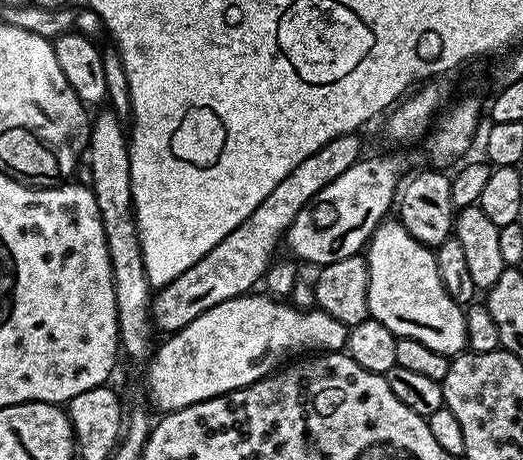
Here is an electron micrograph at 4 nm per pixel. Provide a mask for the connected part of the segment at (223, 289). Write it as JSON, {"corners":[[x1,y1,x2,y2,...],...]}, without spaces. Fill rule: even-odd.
{"corners":[[357,134,341,135,332,141,328,141,316,153,304,157,243,223,236,225,220,245,216,245,192,269,184,269,176,281,168,281,166,287,157,288,153,292,150,300,150,318,153,326,162,330,162,333,173,333,184,329,188,321,196,321,200,313,212,309,212,305,220,305,220,301,232,301,232,297,240,297,253,292,254,287,263,282,266,278,266,270,270,268,271,263,275,262,276,255,274,250,286,238,286,231,296,221,296,213,304,209,340,173,348,173,352,165,363,158,362,143,358,140]]}

